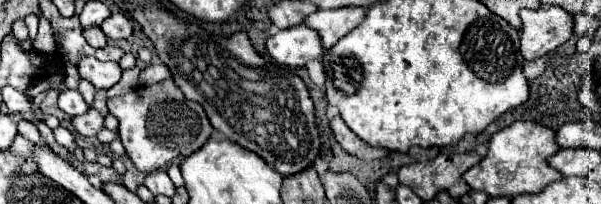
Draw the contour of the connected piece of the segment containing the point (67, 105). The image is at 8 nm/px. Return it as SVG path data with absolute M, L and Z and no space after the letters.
M64 90L58 98L58 106L60 110L64 110L66 114L70 116L78 116L78 114L84 114L90 106L84 102L82 94L78 90Z

